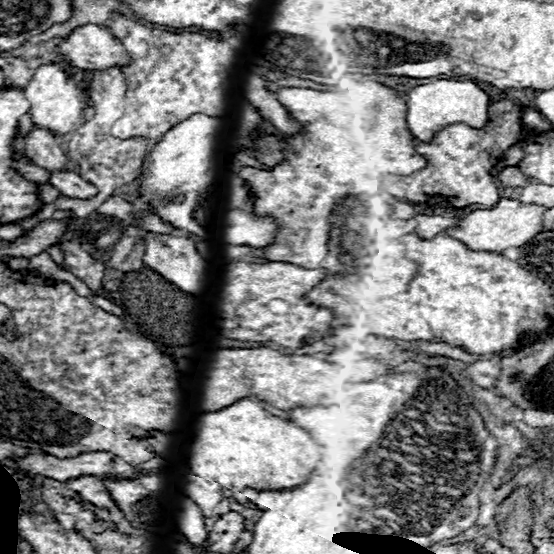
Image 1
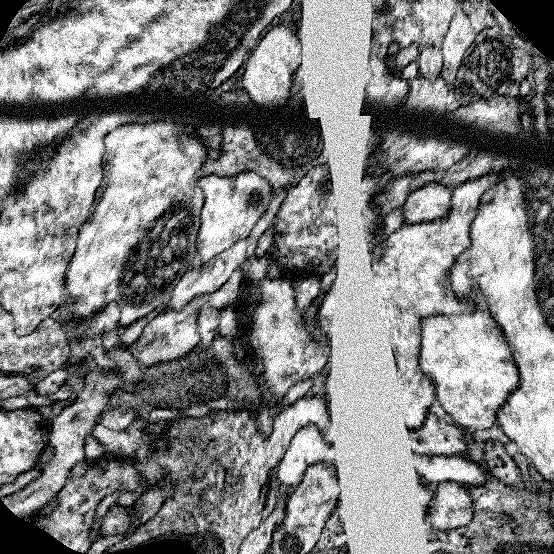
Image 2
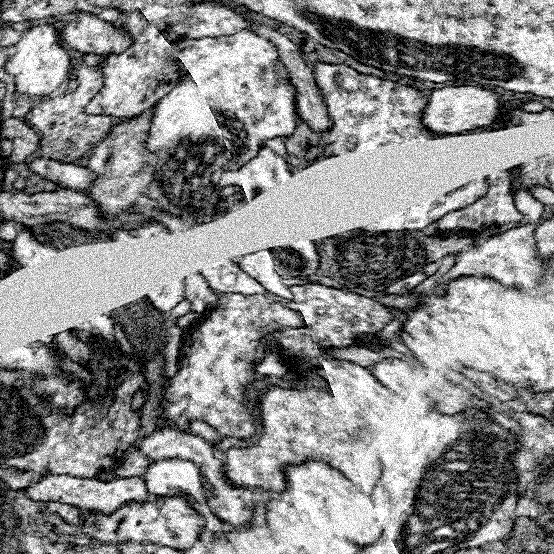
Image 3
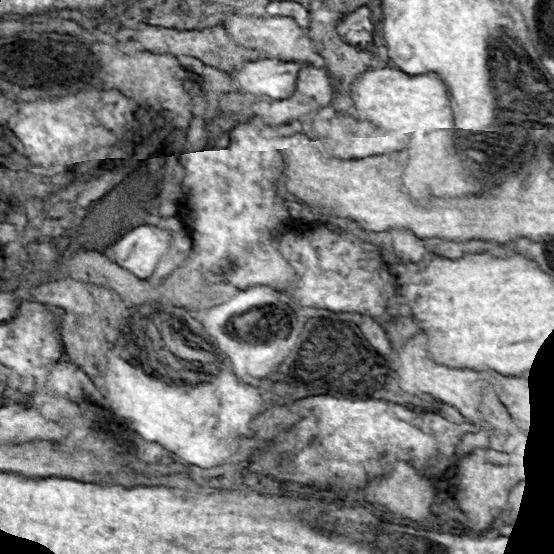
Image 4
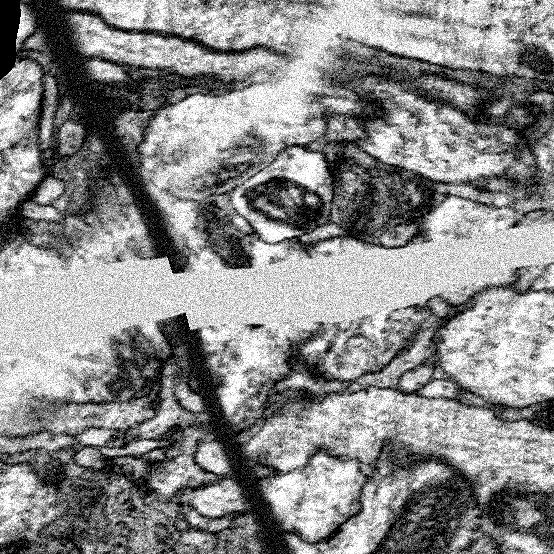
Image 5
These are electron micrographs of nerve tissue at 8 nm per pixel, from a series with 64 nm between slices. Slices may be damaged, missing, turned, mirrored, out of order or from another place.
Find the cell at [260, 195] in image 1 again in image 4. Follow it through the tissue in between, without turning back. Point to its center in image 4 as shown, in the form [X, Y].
[342, 443]

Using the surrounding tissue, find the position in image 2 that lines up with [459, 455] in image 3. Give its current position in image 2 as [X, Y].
[550, 216]

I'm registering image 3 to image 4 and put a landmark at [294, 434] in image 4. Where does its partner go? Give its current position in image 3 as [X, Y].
[342, 115]

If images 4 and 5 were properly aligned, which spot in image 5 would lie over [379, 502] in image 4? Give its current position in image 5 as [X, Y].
[468, 89]

